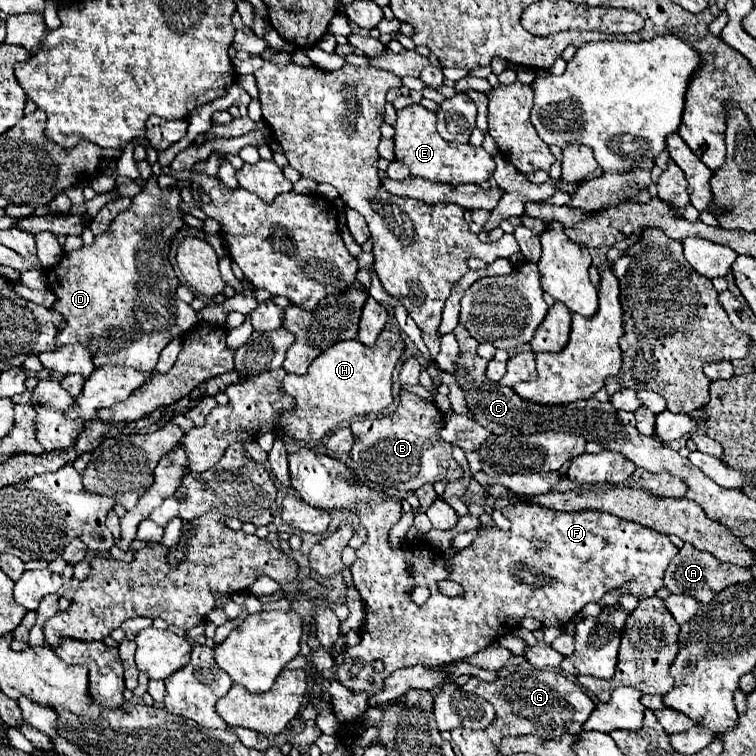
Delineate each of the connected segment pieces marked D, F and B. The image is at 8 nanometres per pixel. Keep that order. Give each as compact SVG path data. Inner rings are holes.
M152 175L142 191L132 197L130 209L116 215L110 229L98 237L90 247L82 247L64 255L60 265L48 271L48 285L58 297L54 309L66 319L60 329L58 343L86 343L94 353L94 365L120 365L136 367L140 371L154 371L160 351L176 337L182 337L196 325L196 311L176 297L178 279L170 265L170 239L184 227L184 211L180 209L180 187L160 187L158 177Z
M300 449L294 455L288 455L290 465L290 477L292 487L300 493L300 497L318 509L358 509L364 529L368 531L366 543L356 551L356 561L350 567L352 579L356 589L362 595L366 617L364 625L360 629L360 643L346 649L344 663L338 669L338 681L348 687L350 691L368 691L368 695L374 695L384 685L386 675L392 675L392 671L406 667L406 665L418 665L420 659L437 659L437 665L449 664L461 661L482 651L488 647L488 639L498 641L500 637L516 631L518 623L524 617L538 619L544 627L564 627L574 615L582 611L586 603L600 603L600 599L618 589L620 595L636 595L638 599L656 595L658 589L664 589L664 573L668 569L668 563L676 557L678 549L672 545L668 535L662 535L658 531L652 531L648 527L642 527L640 523L624 521L614 515L602 513L602 511L580 511L580 513L566 513L556 509L546 509L540 505L526 505L526 503L508 503L500 511L510 521L508 531L482 531L474 539L474 543L462 551L454 559L444 565L436 559L418 559L408 555L406 545L398 549L390 549L386 537L390 531L390 525L394 525L402 515L400 501L384 499L382 493L376 493L368 489L362 481L356 479L356 475L340 461L314 453L310 449ZM406 563L412 565L414 575L408 575ZM452 579L464 587L462 597L448 597L440 593L436 587L438 581ZM416 585L426 585L430 589L430 599L418 607L412 603L406 595L412 593ZM354 659L362 661L362 669L358 675L352 675L350 669L354 665ZM374 661L384 663L384 671L376 673L372 663Z
M402 389L400 405L394 413L358 419L350 425L354 435L350 457L354 461L356 475L362 475L364 479L374 481L382 487L400 491L416 491L426 483L436 483L442 479L460 479L464 473L452 457L452 445L440 439L442 425L444 415L432 401L424 401L418 395Z

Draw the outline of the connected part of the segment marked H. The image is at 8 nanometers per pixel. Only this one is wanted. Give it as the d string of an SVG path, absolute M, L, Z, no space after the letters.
M384 329L372 347L366 347L358 339L348 339L328 347L322 355L318 355L312 365L308 367L306 375L286 375L284 391L296 399L292 411L286 411L278 423L278 431L290 435L300 441L320 441L328 431L336 429L338 425L350 421L352 417L366 417L384 413L392 403L392 371L400 357L406 353L404 339L400 333Z

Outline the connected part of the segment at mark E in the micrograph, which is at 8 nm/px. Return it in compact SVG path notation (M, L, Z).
M410 105L398 111L398 119L394 123L394 157L402 165L410 169L412 177L422 177L434 183L446 185L462 185L462 183L484 183L494 175L496 163L494 157L486 153L484 147L476 147L472 143L448 143L436 131L436 117L432 111L422 105Z

